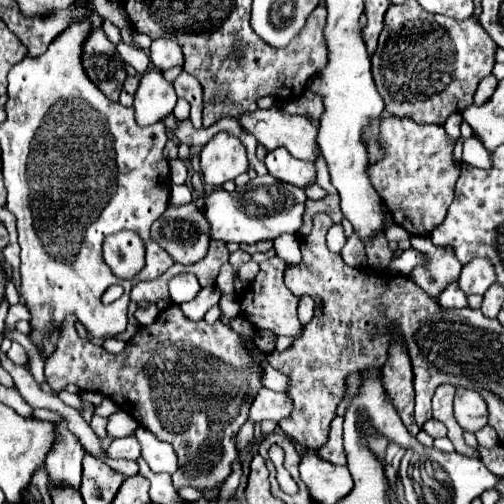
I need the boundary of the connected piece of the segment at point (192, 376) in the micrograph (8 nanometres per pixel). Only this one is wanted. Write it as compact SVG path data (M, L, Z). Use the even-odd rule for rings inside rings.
M178 304L170 306L170 318L160 314L154 324L142 326L120 354L110 354L102 346L80 338L74 330L74 320L66 316L66 322L62 322L62 338L58 338L58 348L54 350L54 354L46 358L44 374L54 392L62 392L68 384L76 384L80 390L100 392L102 396L114 400L144 428L154 432L158 440L170 442L178 456L178 472L174 474L176 490L184 486L192 486L198 490L220 488L220 484L230 476L232 464L238 458L236 434L240 426L248 420L250 404L256 392L262 388L260 366L244 350L238 334L222 322L210 326L204 320L188 320ZM210 446L212 454L202 458L200 452Z

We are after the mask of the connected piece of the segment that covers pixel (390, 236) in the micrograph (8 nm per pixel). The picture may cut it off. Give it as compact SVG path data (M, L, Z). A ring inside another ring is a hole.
M393 224L391 227L384 231L384 235L388 242L399 242L410 238L410 234L401 226Z

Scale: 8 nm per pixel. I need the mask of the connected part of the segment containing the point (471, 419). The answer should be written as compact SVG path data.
M456 388L454 394L454 416L458 424L468 432L478 432L488 424L488 408L482 396L474 390Z

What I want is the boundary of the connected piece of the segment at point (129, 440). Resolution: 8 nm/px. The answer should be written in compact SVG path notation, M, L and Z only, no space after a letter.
M126 436L126 438L118 438L114 440L108 450L106 450L108 458L124 458L124 460L136 460L140 456L140 444L134 436Z

